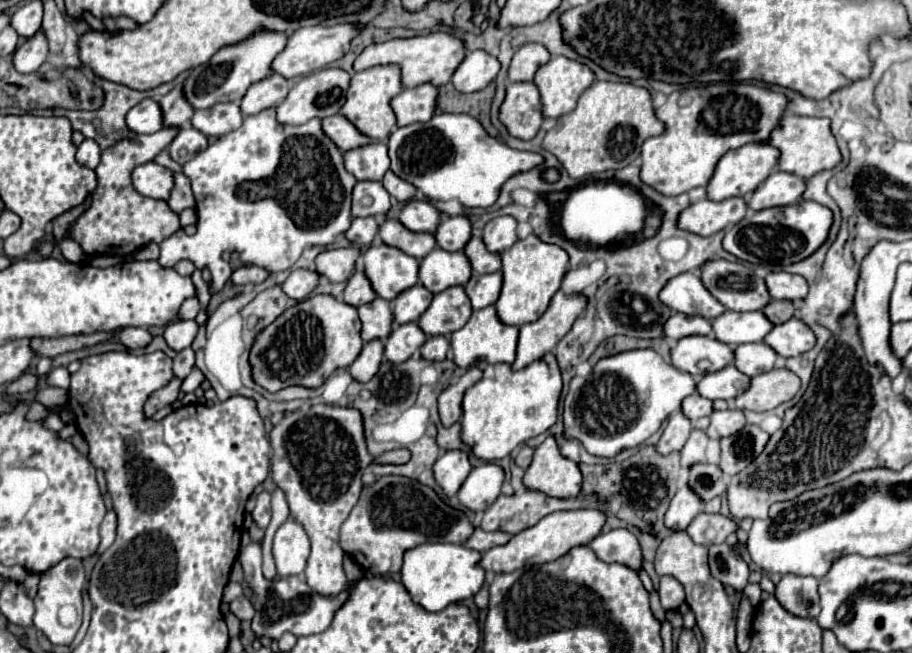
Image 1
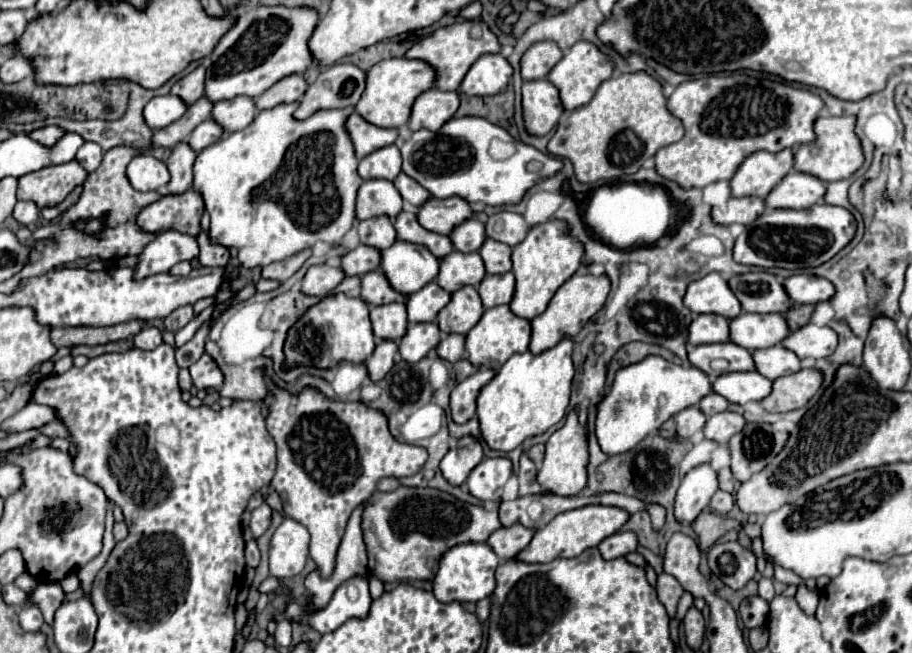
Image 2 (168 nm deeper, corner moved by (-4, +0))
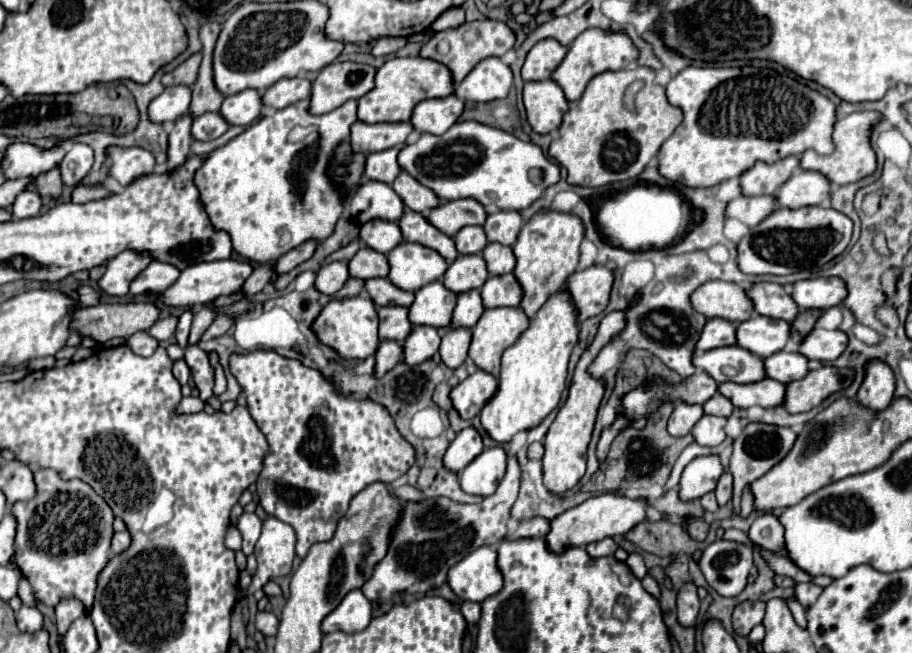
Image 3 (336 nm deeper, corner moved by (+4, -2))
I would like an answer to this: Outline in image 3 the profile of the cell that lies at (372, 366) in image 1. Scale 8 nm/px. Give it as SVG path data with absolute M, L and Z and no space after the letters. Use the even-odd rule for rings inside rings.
M383 340L377 350L377 364L375 364L375 376L383 378L403 356L403 346L395 340Z

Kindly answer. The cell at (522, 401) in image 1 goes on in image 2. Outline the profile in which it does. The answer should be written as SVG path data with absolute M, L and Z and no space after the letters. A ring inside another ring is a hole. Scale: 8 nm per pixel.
M563 338L557 346L545 350L539 356L533 356L531 352L513 354L495 374L495 378L483 386L477 396L477 418L481 438L491 450L511 452L525 438L543 434L547 428L563 420L573 380L571 350L573 340Z

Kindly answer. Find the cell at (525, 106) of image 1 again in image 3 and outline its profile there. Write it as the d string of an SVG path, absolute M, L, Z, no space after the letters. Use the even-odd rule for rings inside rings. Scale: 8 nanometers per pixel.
M555 80L525 82L523 102L531 128L539 134L549 134L559 128L569 102Z

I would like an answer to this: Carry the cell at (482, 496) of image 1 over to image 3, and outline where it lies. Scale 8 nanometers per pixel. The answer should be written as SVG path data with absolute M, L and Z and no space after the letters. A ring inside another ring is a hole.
M501 446L485 448L473 462L469 462L459 472L459 482L463 492L477 494L477 496L491 496L505 476L505 462L507 454Z

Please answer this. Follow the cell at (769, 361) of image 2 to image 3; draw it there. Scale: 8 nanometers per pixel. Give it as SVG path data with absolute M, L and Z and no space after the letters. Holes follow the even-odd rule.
M791 337L790 340L792 341L789 341L781 352L765 358L767 376L773 380L779 380L783 384L789 384L793 380L801 380L809 372L809 366L807 366L809 360L798 351L800 344L793 342Z

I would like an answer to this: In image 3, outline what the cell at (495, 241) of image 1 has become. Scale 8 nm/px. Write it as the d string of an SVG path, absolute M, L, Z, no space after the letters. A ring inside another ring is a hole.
M501 210L501 212L489 214L483 228L485 228L489 242L499 242L499 244L511 246L517 240L521 226L523 226L523 218L519 212Z

